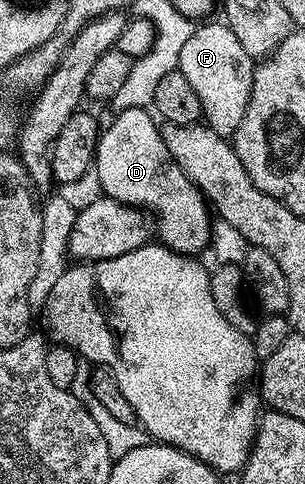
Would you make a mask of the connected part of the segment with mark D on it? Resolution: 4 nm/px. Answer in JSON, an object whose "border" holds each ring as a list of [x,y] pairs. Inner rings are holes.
{"border":[[[146,107],[131,108],[118,112],[114,118],[102,128],[95,150],[93,169],[99,178],[100,192],[106,198],[150,213],[158,242],[163,246],[192,257],[198,256],[198,251],[206,252],[213,222],[209,204],[203,192],[173,161],[169,149],[165,149],[163,132],[152,112]]]}

